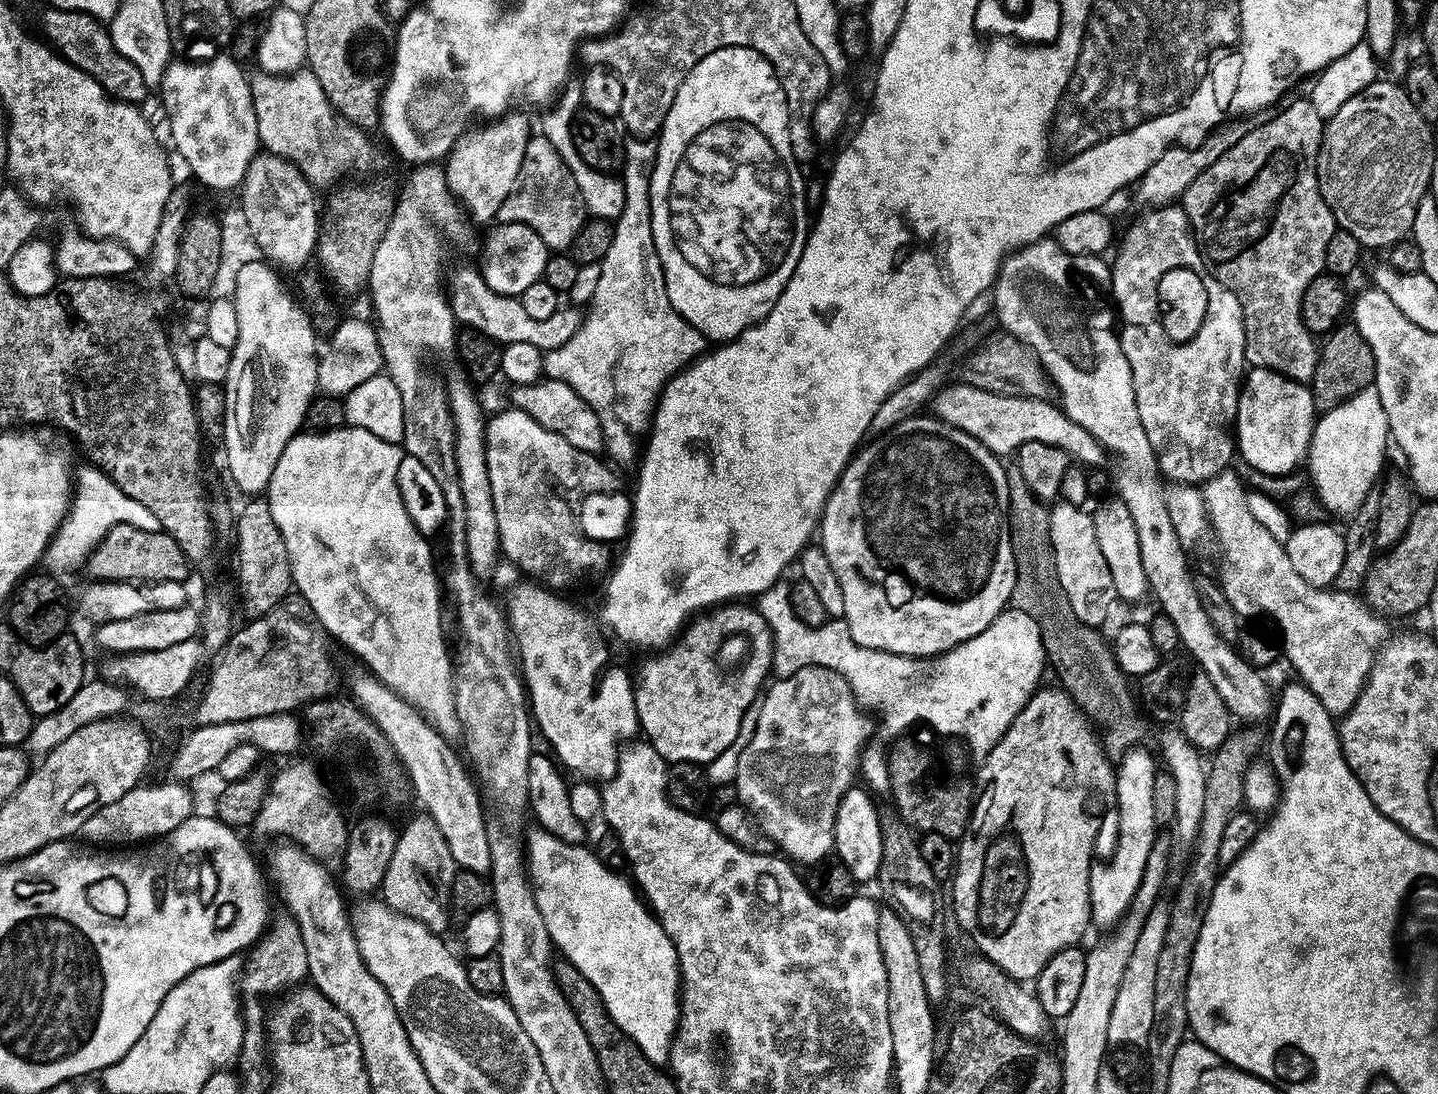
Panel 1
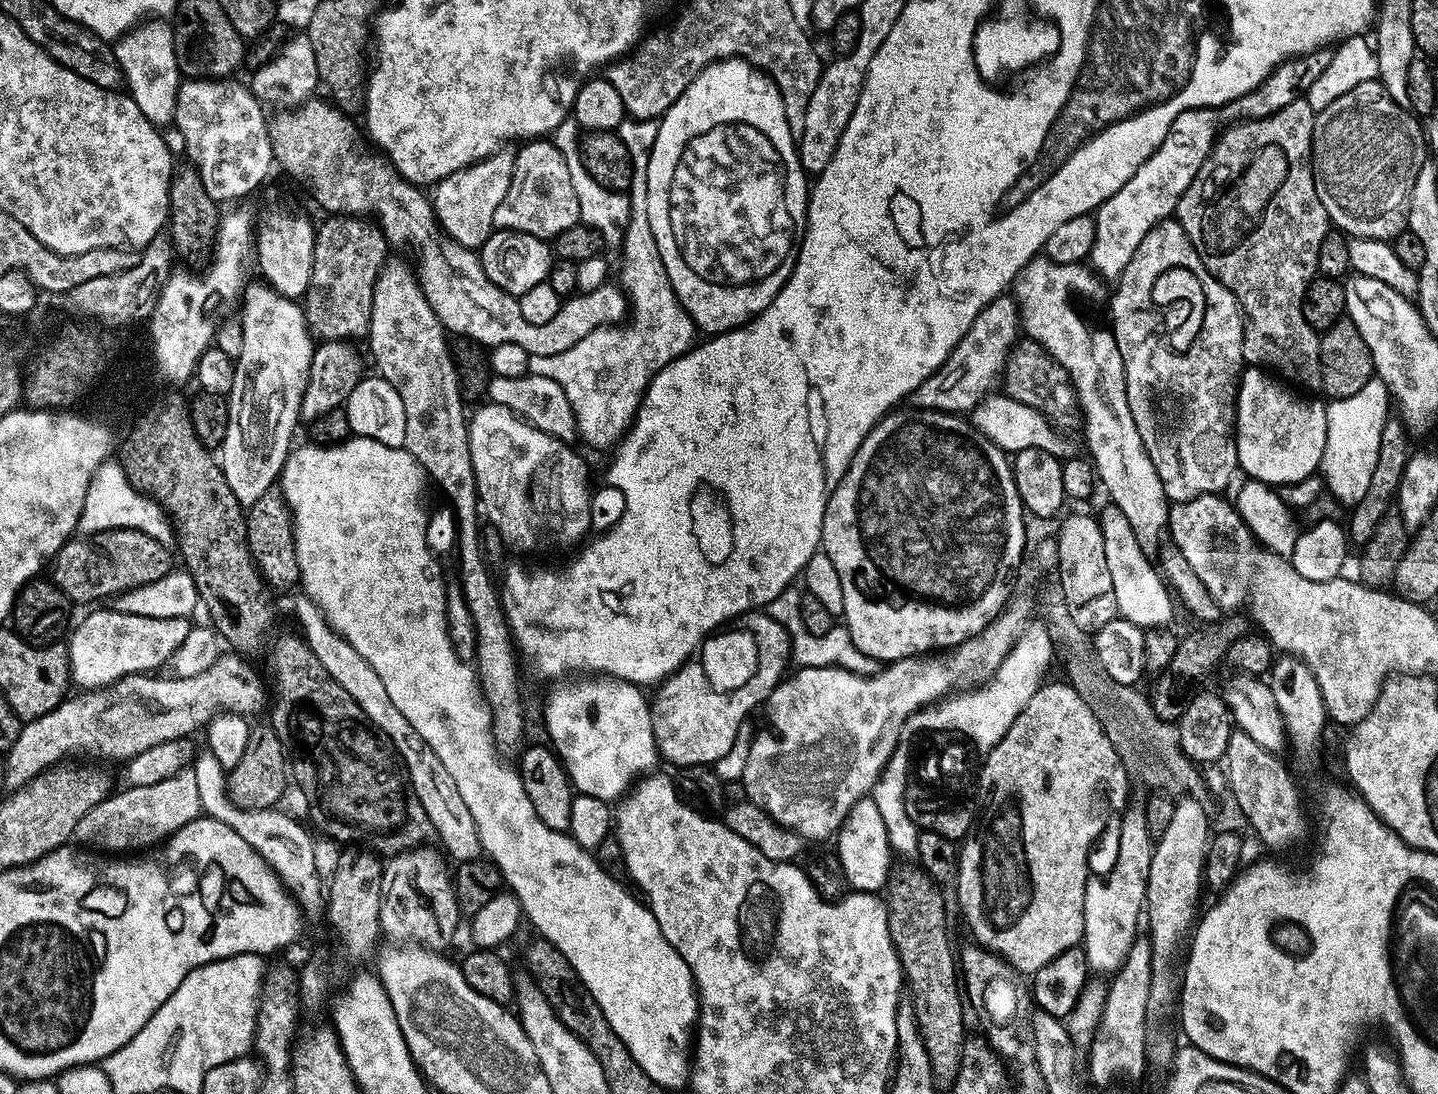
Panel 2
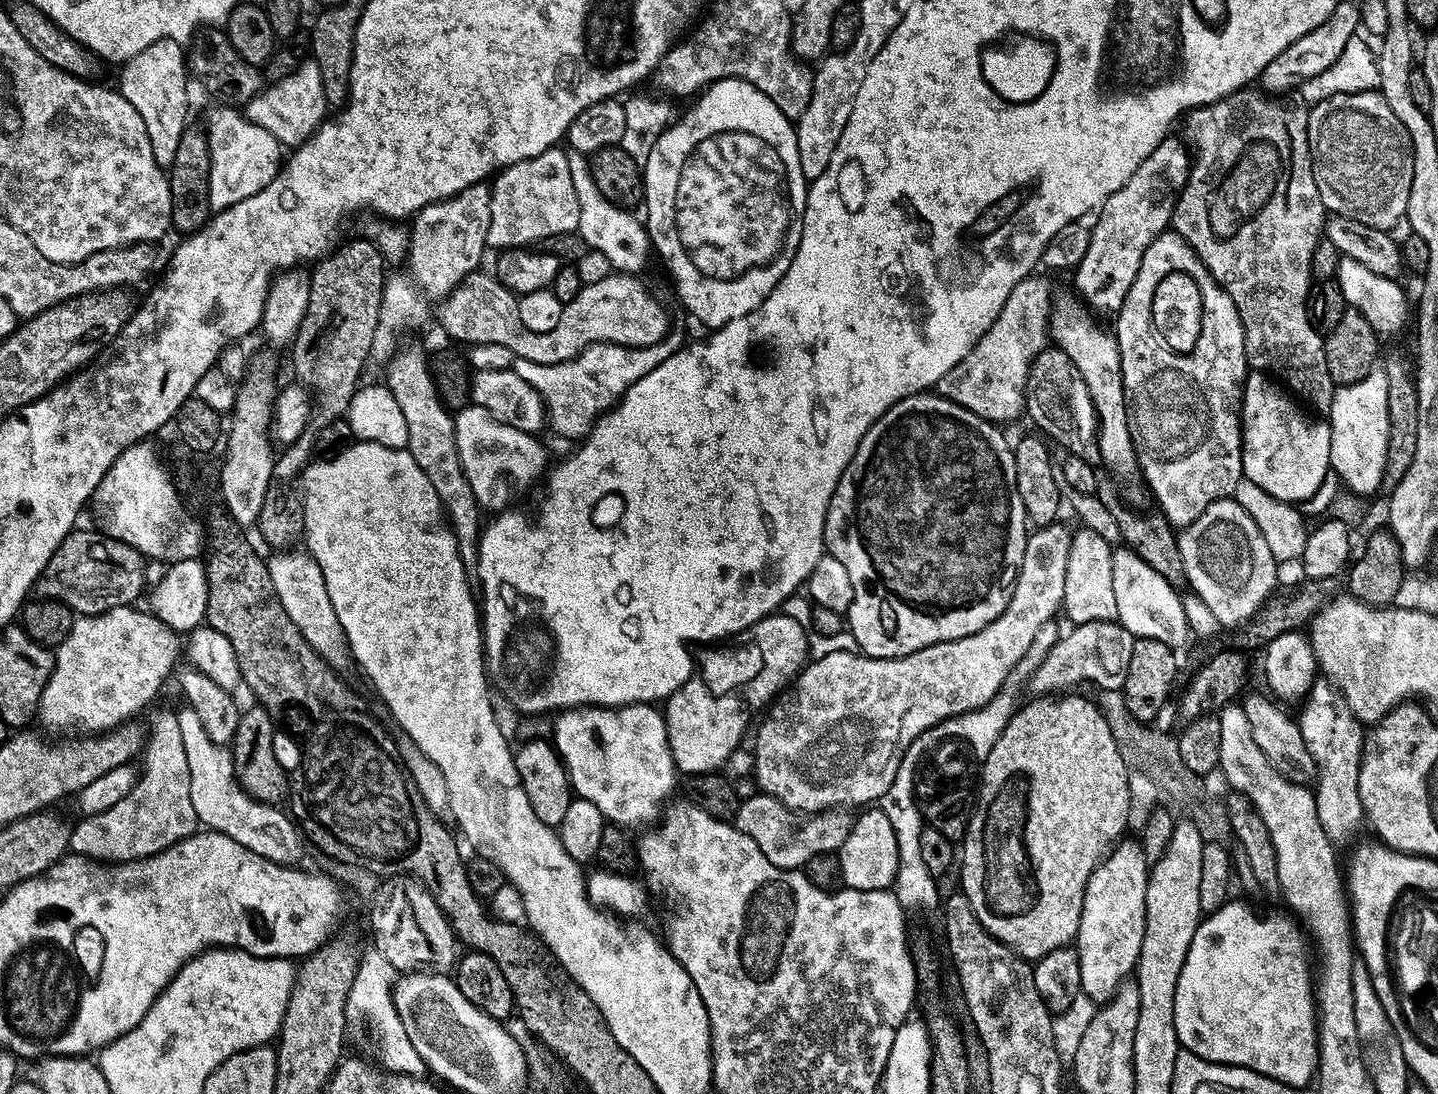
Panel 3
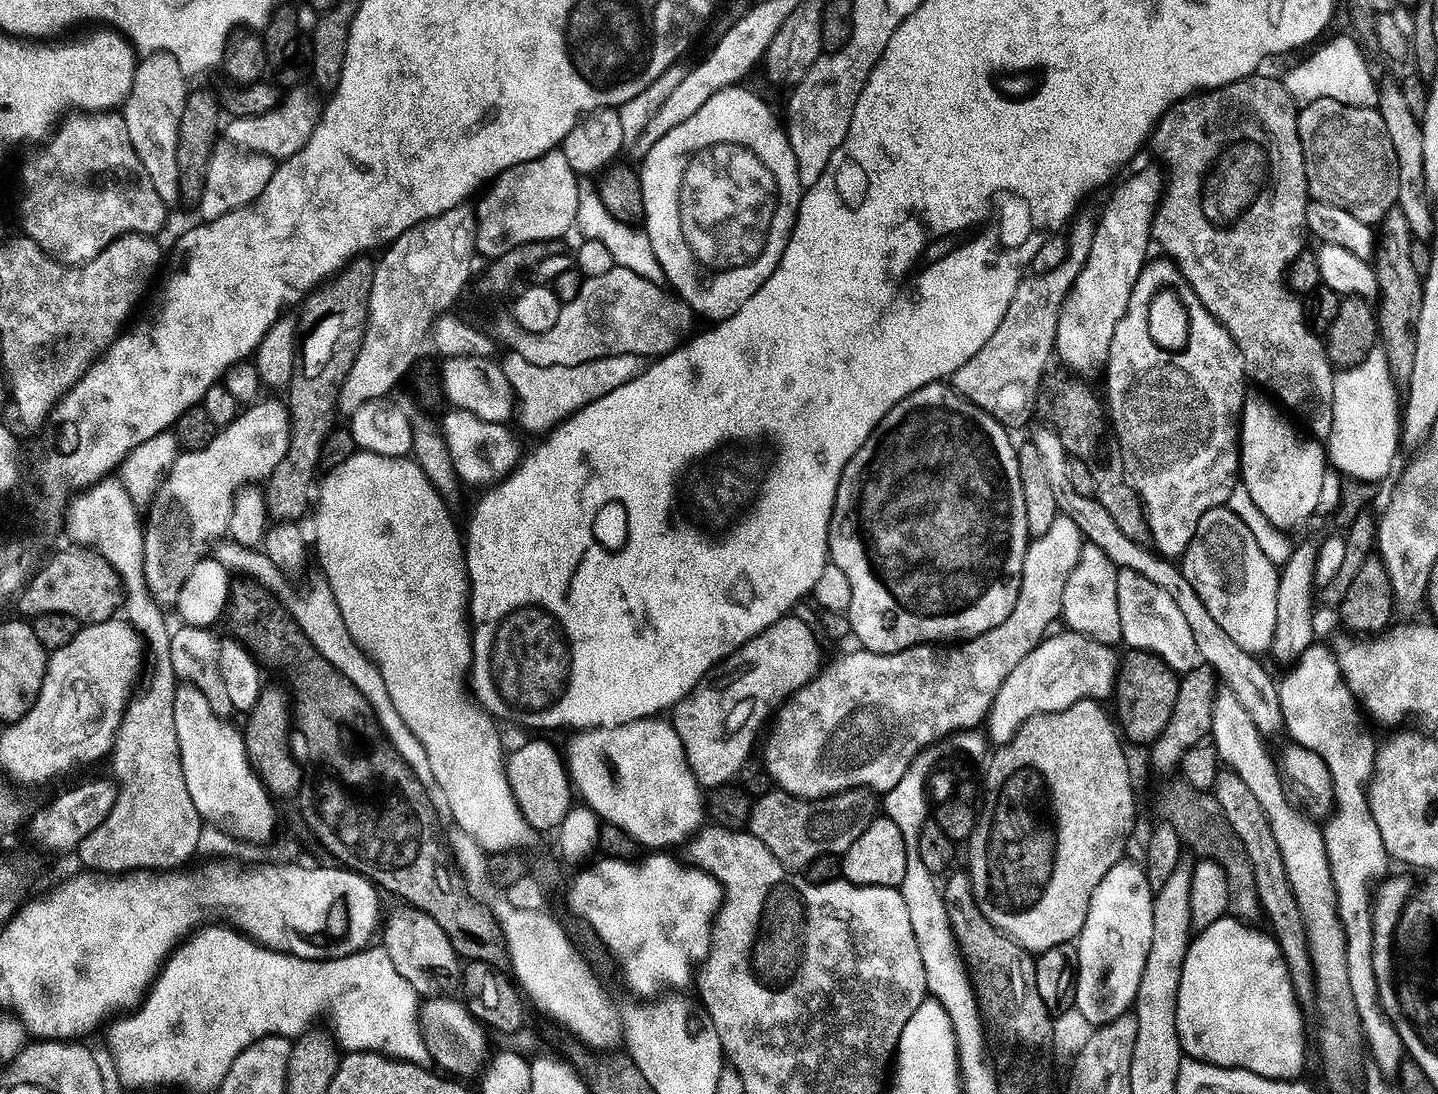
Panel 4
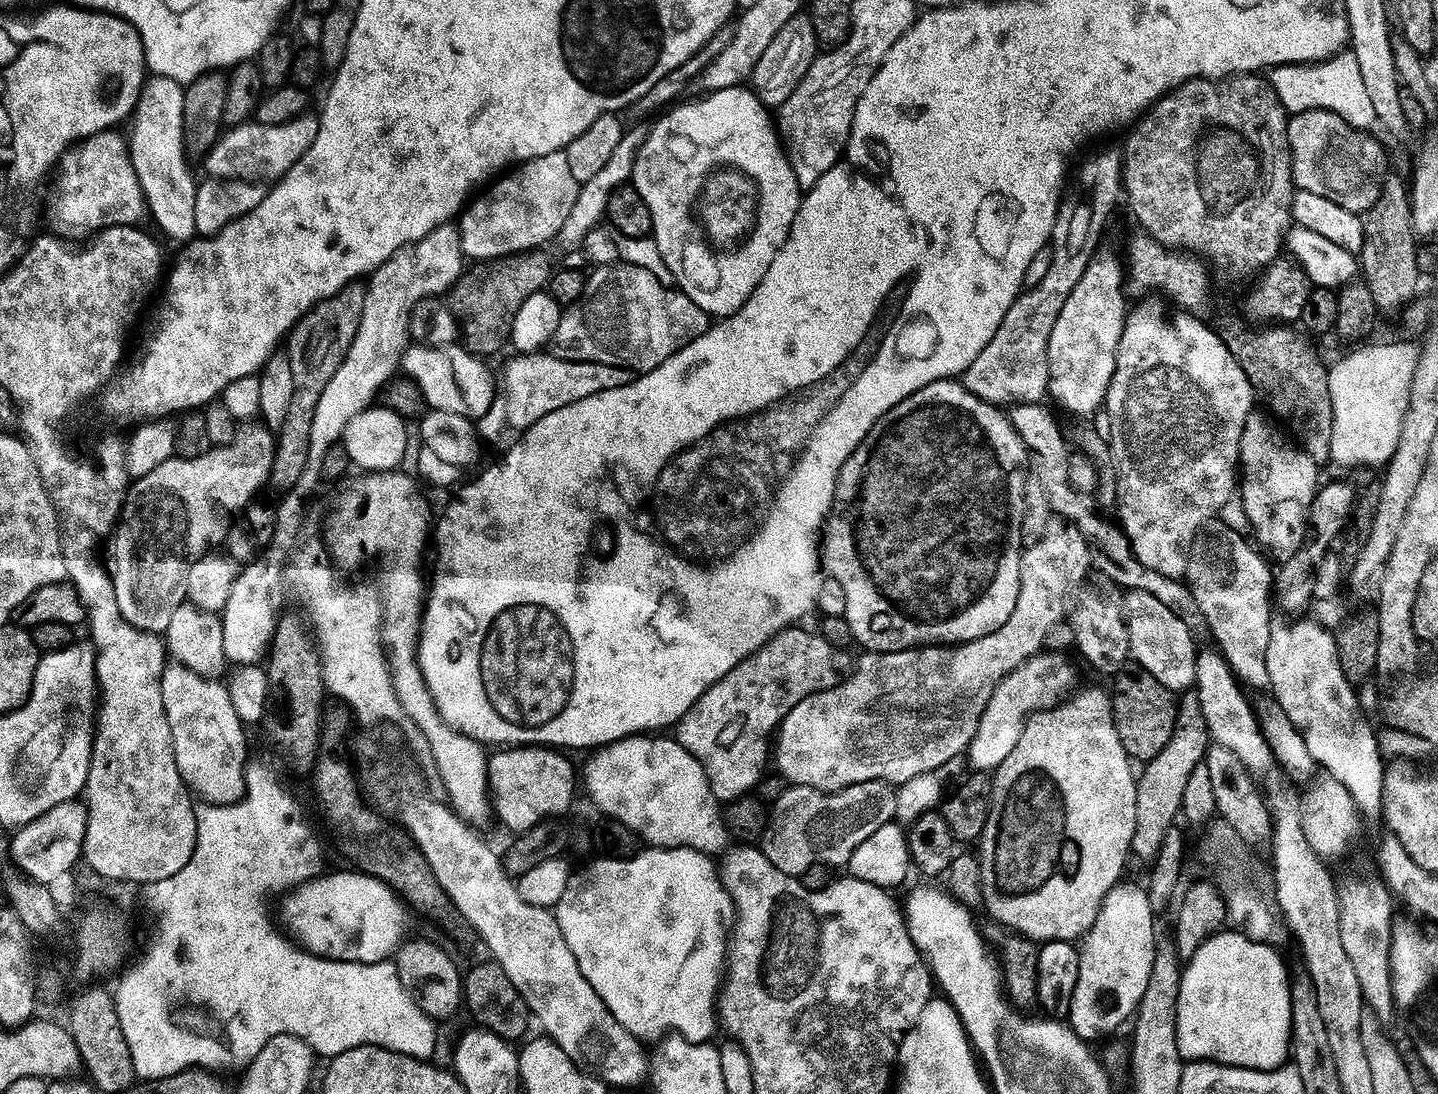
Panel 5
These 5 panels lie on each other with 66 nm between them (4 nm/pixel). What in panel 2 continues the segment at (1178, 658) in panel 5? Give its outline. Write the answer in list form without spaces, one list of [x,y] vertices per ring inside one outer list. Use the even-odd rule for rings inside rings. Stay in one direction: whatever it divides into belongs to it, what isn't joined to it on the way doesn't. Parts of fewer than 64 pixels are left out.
[[[1106,504],[1098,519],[1105,543],[1106,566],[1114,582],[1117,613],[1143,630],[1160,630],[1168,626],[1172,620],[1173,593],[1163,575],[1139,546],[1126,514],[1117,506]]]

